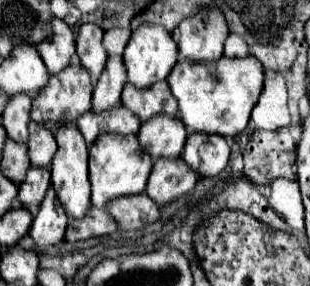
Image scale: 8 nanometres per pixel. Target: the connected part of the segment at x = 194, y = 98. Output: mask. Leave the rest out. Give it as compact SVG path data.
M255 56L245 58L219 58L211 64L199 64L193 60L179 60L169 72L167 82L179 102L179 114L189 132L221 134L235 138L247 128L253 106L263 90L263 66Z

